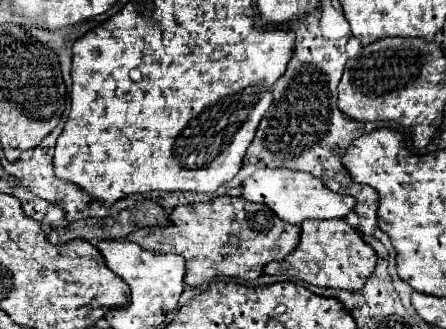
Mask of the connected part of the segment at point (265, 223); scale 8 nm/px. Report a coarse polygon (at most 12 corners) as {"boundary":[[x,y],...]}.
{"boundary":[[243,197],[179,205],[127,239],[187,261],[189,287],[255,281],[299,225]]}

